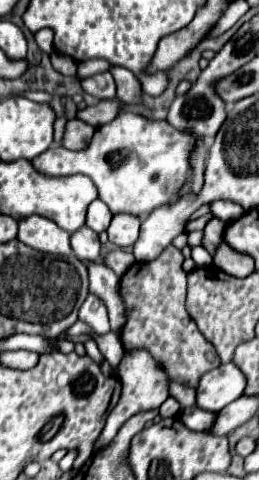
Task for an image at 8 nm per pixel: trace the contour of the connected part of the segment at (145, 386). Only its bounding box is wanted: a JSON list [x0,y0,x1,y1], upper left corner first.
[95,349,169,451]

